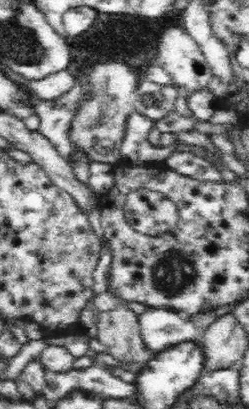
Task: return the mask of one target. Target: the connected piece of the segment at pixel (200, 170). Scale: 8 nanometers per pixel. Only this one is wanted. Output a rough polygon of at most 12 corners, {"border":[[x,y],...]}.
{"border":[[173,151],[169,169],[197,179],[222,179],[222,170],[189,151]]}

